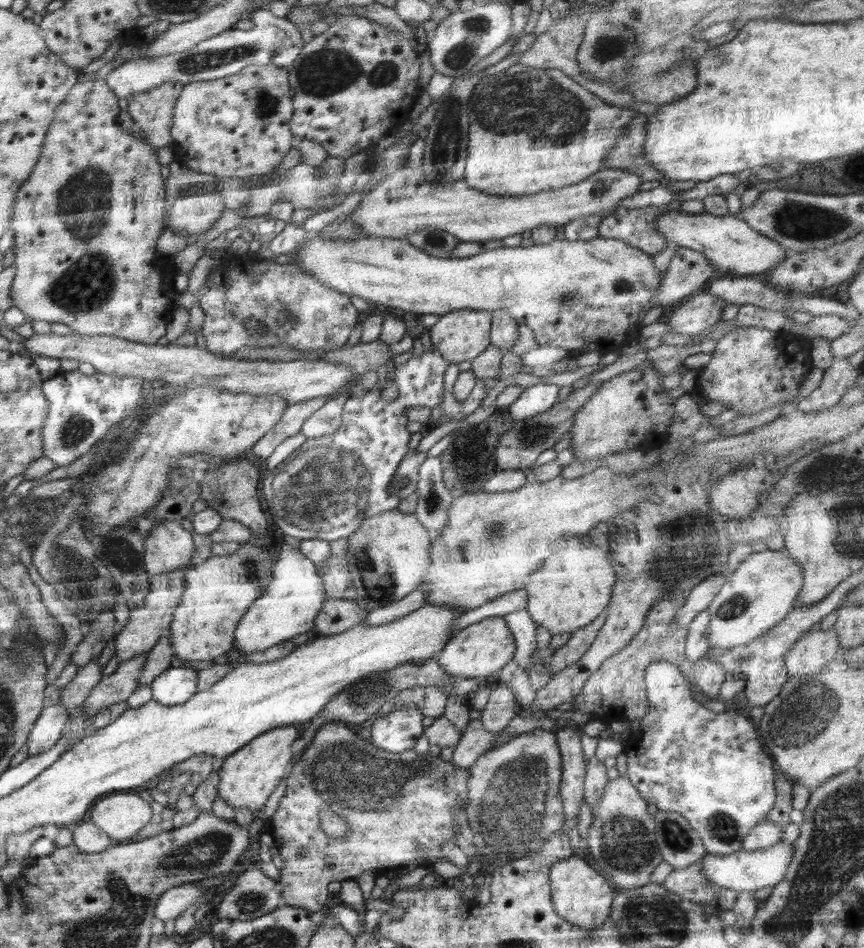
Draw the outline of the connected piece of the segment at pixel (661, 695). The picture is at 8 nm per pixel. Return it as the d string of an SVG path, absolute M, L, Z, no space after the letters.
M654 661L646 667L645 672L645 689L647 690L647 699L650 706L648 712L640 719L640 726L638 726L638 734L632 736L634 742L635 752L630 752L630 774L627 775L632 786L638 790L642 798L648 804L654 804L658 811L672 813L676 812L686 821L690 822L690 827L696 831L700 836L705 847L705 853L710 855L727 855L738 852L742 849L744 838L758 825L758 822L764 820L772 811L774 803L776 803L776 789L775 789L775 773L777 771L776 764L770 760L769 754L764 754L764 746L761 744L760 738L757 734L756 722L750 717L738 715L735 711L731 714L714 713L710 709L706 709L700 702L692 698L691 692L694 689L683 672L668 661Z

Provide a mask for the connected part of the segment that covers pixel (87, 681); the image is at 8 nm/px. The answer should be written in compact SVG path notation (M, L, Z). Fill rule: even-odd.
M98 659L91 660L76 673L62 691L60 704L68 710L82 705L90 691L101 681L102 669Z

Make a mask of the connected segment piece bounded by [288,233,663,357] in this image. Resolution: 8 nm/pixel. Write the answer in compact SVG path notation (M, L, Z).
M310 233L302 246L296 252L289 252L289 256L294 256L294 261L289 262L294 266L302 269L304 273L310 273L315 279L320 281L328 288L338 290L338 292L347 294L348 296L360 296L373 306L383 309L401 308L404 311L411 311L417 317L425 314L443 315L453 310L460 309L478 309L492 314L493 311L506 311L510 313L510 318L519 325L527 324L532 331L534 337L540 347L550 346L554 348L564 348L571 357L583 355L586 352L599 352L600 355L607 353L619 352L624 345L638 340L637 336L641 330L641 322L646 313L654 306L654 295L659 289L663 276L654 266L653 257L643 253L639 248L624 242L622 239L596 237L589 241L569 241L554 239L545 245L533 245L530 247L500 247L493 250L484 250L480 254L475 254L466 258L438 258L431 257L429 254L422 252L419 248L412 246L406 237L388 238L362 236L356 240L334 240L333 238L324 238L319 233Z

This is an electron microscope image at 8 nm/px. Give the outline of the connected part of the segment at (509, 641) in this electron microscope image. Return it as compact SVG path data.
M490 617L475 622L457 632L440 651L436 661L448 674L455 677L477 678L484 681L513 660L515 638L510 632L504 617Z

